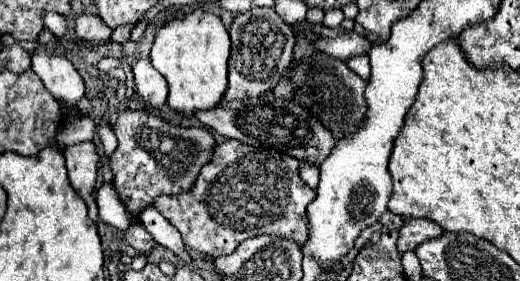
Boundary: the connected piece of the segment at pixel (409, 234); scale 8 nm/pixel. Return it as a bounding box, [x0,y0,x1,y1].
[397,218,443,252]

